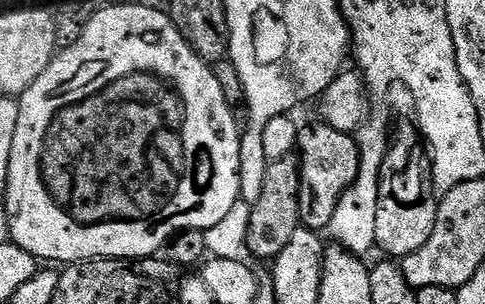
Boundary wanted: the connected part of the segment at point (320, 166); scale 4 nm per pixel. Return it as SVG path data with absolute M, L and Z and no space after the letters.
M308 125L300 133L300 175L310 186L310 199L314 204L310 207L309 226L314 229L321 225L329 224L333 214L336 213L337 205L344 197L345 191L358 180L358 174L361 172L361 163L364 160L364 154L358 143L354 140L353 134L341 131L335 127L325 125Z

